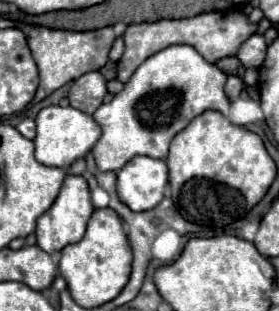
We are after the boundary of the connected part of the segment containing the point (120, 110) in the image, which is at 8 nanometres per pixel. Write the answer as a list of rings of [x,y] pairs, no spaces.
[[[173,44],[167,46],[153,56],[149,56],[129,78],[119,94],[113,96],[111,102],[101,104],[93,120],[101,126],[101,138],[93,146],[95,164],[101,172],[117,172],[121,170],[133,156],[151,156],[151,158],[167,158],[169,142],[177,132],[181,132],[193,118],[197,118],[205,110],[219,110],[229,116],[231,102],[225,94],[227,74],[221,72],[215,64],[209,64],[193,46],[189,44]]]

